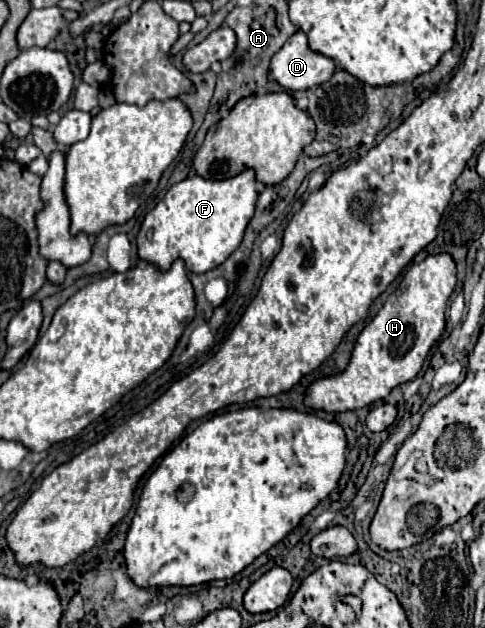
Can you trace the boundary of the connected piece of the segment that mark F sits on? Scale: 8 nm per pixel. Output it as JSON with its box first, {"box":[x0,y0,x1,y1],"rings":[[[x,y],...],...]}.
{"box":[138,170,256,274],"rings":[[[252,170],[220,182],[194,174],[174,184],[142,222],[138,232],[140,260],[158,266],[162,272],[170,270],[176,258],[182,258],[186,268],[196,274],[220,266],[240,246],[246,224],[254,214],[256,198],[256,178]]]}

